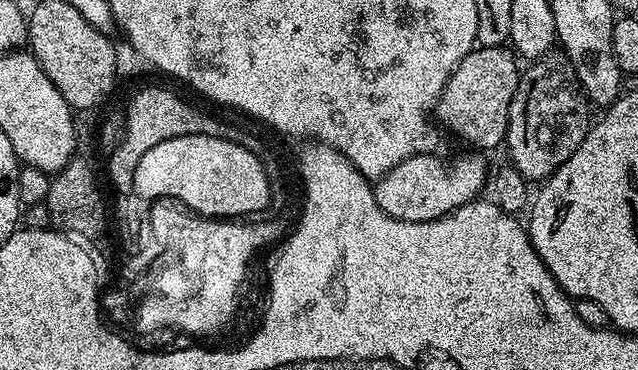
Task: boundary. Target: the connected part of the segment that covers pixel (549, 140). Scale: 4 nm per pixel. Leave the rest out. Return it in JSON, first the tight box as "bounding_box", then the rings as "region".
{"bounding_box":[503,48,591,184],"region":[[[554,48],[526,66],[511,100],[503,146],[509,149],[512,166],[530,183],[537,184],[550,178],[579,148],[591,125],[591,103],[571,60],[560,49]]]}

